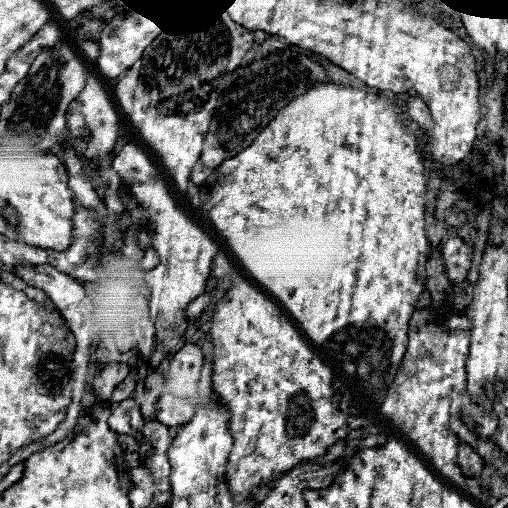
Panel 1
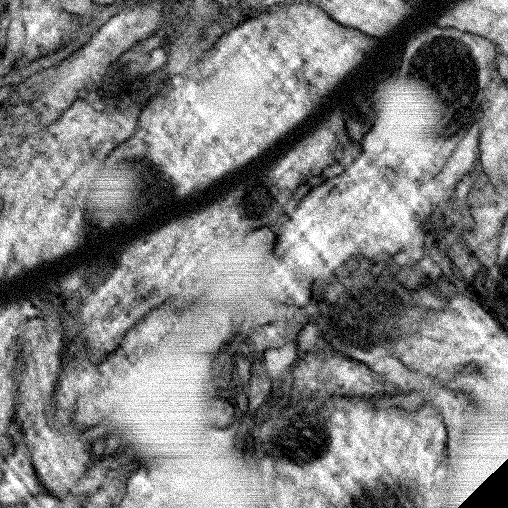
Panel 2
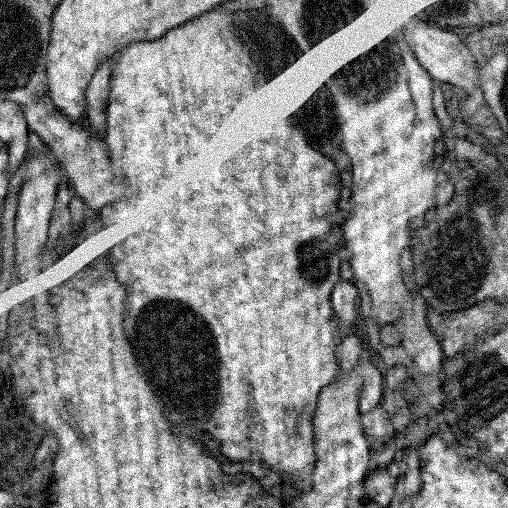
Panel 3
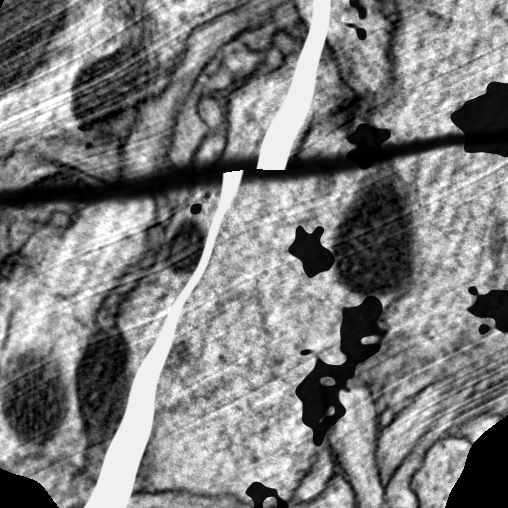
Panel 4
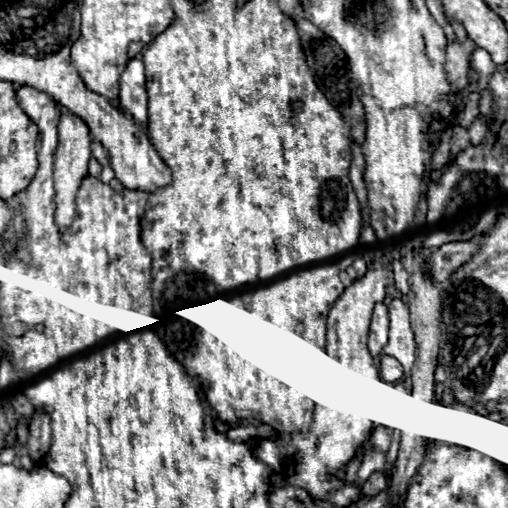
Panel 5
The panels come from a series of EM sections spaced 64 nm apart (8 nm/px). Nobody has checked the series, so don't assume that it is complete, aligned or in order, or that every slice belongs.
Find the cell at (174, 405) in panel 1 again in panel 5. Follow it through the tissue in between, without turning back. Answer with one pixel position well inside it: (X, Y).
(392, 370)

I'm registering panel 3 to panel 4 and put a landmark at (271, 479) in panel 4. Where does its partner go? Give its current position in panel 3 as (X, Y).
(133, 76)

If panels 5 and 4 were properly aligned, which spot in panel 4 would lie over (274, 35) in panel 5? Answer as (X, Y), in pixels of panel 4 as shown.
(156, 447)

